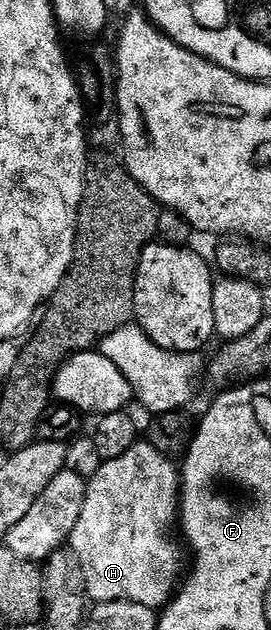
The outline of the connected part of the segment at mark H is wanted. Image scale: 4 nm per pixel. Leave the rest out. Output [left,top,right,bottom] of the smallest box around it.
[68,443,184,611]

